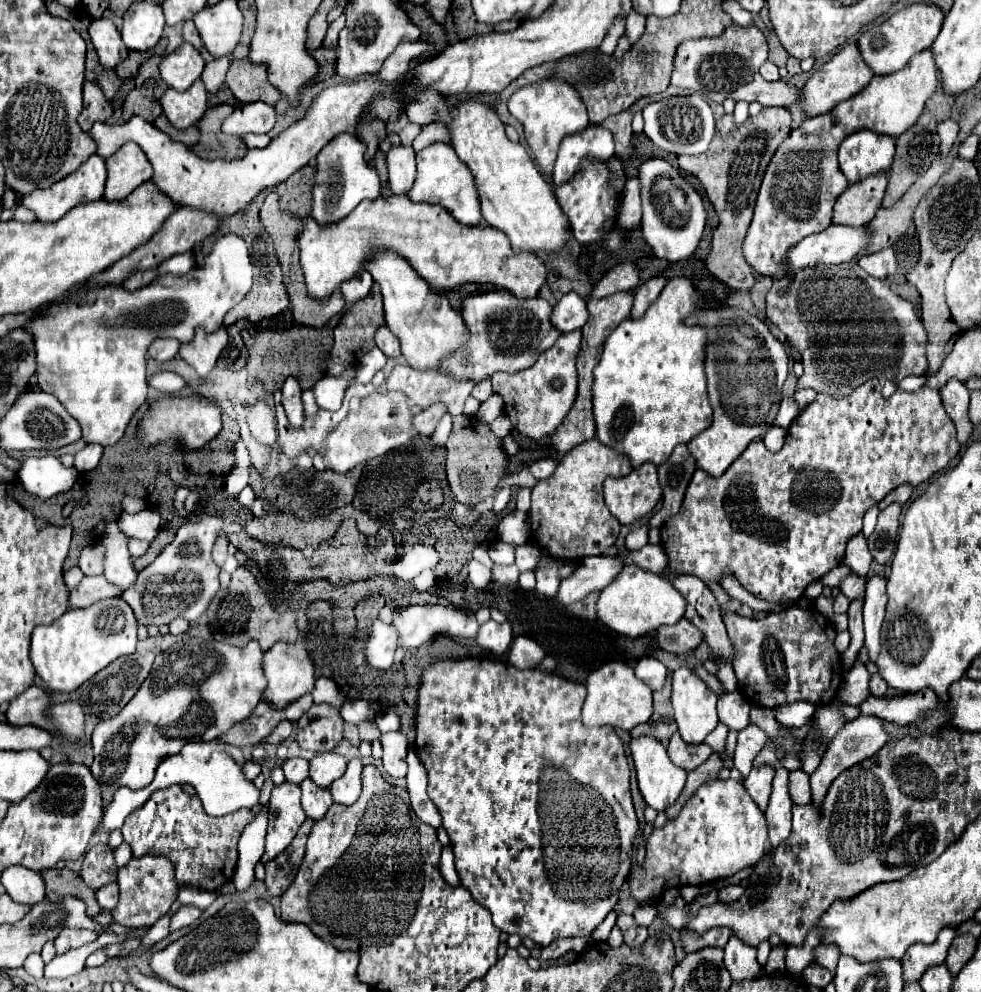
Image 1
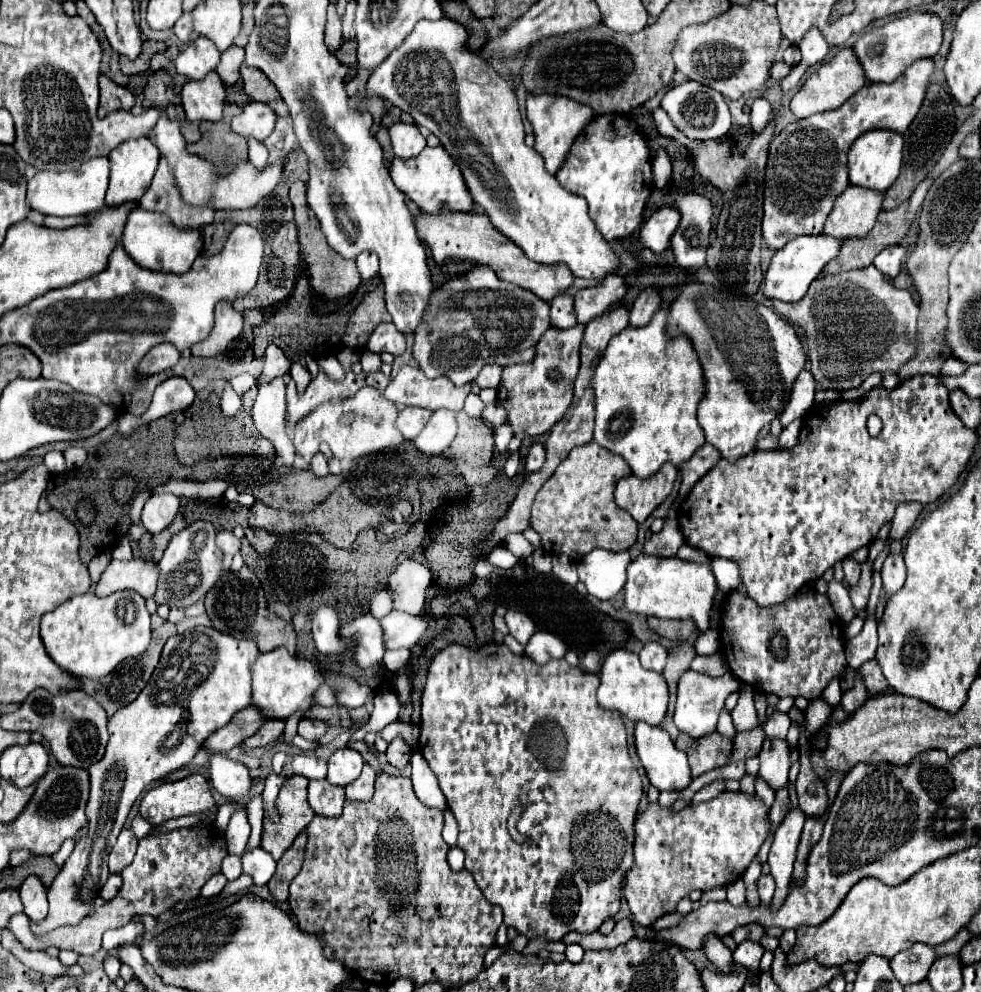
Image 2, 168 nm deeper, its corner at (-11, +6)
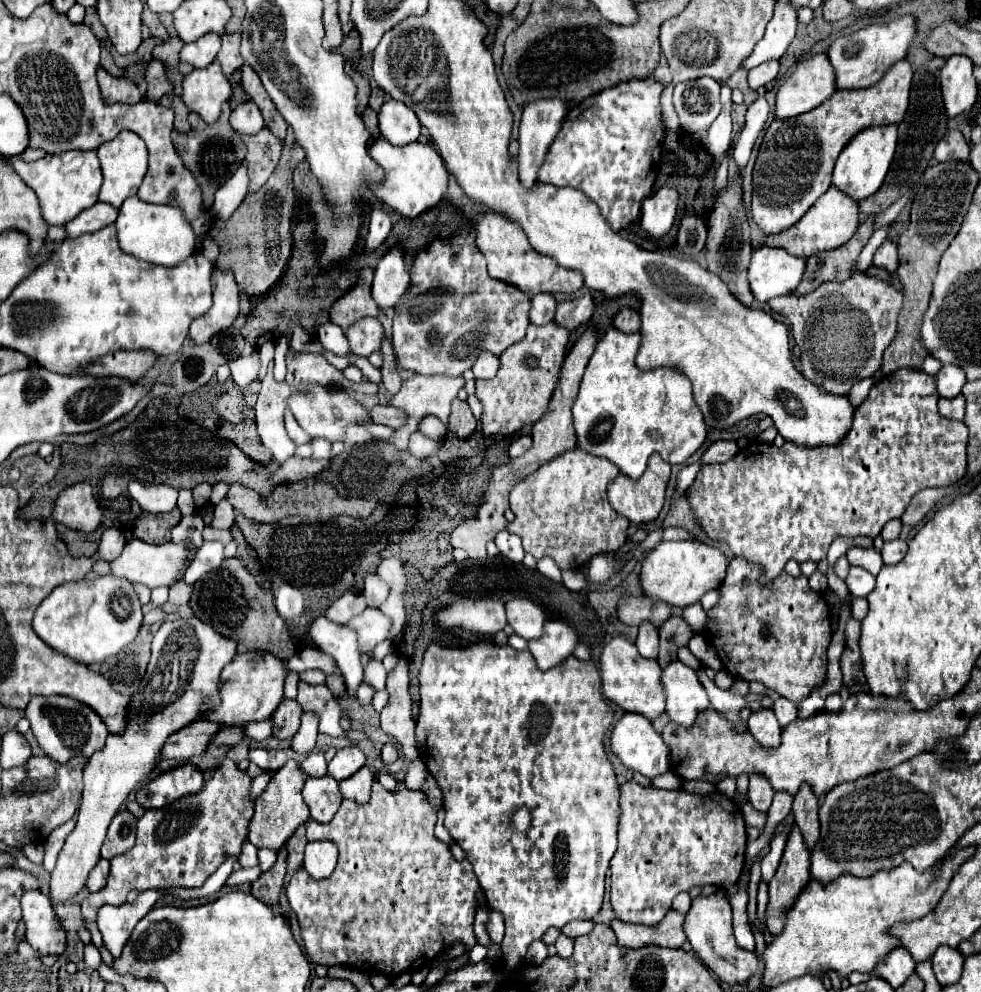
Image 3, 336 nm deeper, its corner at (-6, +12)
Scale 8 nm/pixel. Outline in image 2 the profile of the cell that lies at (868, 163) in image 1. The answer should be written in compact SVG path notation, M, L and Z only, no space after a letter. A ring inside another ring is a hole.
M869 130L861 134L849 150L849 182L885 192L899 176L901 150L903 150L903 136L899 132Z

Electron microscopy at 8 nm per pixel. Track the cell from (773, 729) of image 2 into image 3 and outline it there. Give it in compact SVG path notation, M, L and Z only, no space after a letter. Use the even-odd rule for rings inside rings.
M778 698L772 708L774 708L774 714L776 714L780 726L790 724L798 716L798 704L792 704L790 700L784 700L784 698Z

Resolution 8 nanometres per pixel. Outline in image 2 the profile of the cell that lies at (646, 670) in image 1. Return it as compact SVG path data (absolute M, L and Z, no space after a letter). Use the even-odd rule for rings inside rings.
M657 642L645 644L643 650L639 652L641 666L647 668L647 670L653 670L653 672L663 672L663 670L665 670L667 656L669 656L669 650L663 648L663 646L657 644Z

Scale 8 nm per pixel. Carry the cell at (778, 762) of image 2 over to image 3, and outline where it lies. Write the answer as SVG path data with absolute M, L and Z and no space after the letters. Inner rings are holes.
M762 706L760 710L752 712L746 720L746 726L756 742L764 748L774 748L780 742L780 724L770 706Z

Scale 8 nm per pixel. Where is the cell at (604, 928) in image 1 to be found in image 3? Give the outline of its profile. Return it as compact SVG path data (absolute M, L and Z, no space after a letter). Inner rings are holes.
M574 920L574 922L568 922L568 924L562 928L562 934L564 934L564 936L568 936L568 938L578 938L578 936L592 932L592 928L594 928L594 922Z

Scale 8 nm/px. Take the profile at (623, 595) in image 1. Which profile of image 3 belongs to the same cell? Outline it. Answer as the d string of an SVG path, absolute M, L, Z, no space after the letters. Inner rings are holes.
M678 540L678 542L660 542L648 558L642 562L640 582L644 594L652 598L660 598L672 606L688 606L698 602L708 590L718 588L726 576L730 560L726 554L710 544L700 540Z

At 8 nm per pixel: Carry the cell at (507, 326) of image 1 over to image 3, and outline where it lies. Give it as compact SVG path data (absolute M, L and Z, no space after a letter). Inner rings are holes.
M460 232L450 240L434 240L430 246L422 248L410 266L410 288L396 304L394 326L392 326L392 346L400 368L412 370L416 374L448 374L460 376L464 370L472 368L476 356L488 350L500 356L510 344L524 338L528 320L530 296L512 284L494 280L486 272L486 260L476 248L476 232Z

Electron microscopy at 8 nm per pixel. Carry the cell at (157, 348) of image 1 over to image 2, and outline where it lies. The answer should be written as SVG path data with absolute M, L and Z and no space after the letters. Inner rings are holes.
M169 342L157 344L153 350L149 350L149 354L145 356L145 362L141 362L141 372L145 376L151 376L173 368L177 360L179 360L179 352L175 350L175 346L171 346Z

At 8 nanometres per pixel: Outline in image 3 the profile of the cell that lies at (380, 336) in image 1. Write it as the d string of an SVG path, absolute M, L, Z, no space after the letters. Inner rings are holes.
M362 318L344 332L350 344L350 350L358 356L370 356L372 352L380 350L382 334L384 334L384 328L378 322L378 318Z

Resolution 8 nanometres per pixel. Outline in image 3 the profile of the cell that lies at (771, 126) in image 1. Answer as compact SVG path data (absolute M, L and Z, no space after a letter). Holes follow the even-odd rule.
M728 186L726 192L718 198L710 220L708 220L708 242L706 242L706 260L708 270L720 276L730 292L744 304L752 306L754 296L748 288L748 260L752 258L752 244L750 244L750 224L746 216L746 208L742 202L742 188L740 186Z

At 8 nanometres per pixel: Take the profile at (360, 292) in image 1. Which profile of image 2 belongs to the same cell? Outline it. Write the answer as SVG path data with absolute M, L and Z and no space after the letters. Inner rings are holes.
M361 254L357 256L357 268L359 268L363 282L369 282L379 272L379 258L375 254Z

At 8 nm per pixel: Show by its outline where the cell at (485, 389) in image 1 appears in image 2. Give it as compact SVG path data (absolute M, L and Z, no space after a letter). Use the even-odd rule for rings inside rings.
M485 366L475 382L479 388L497 388L501 382L501 366Z

